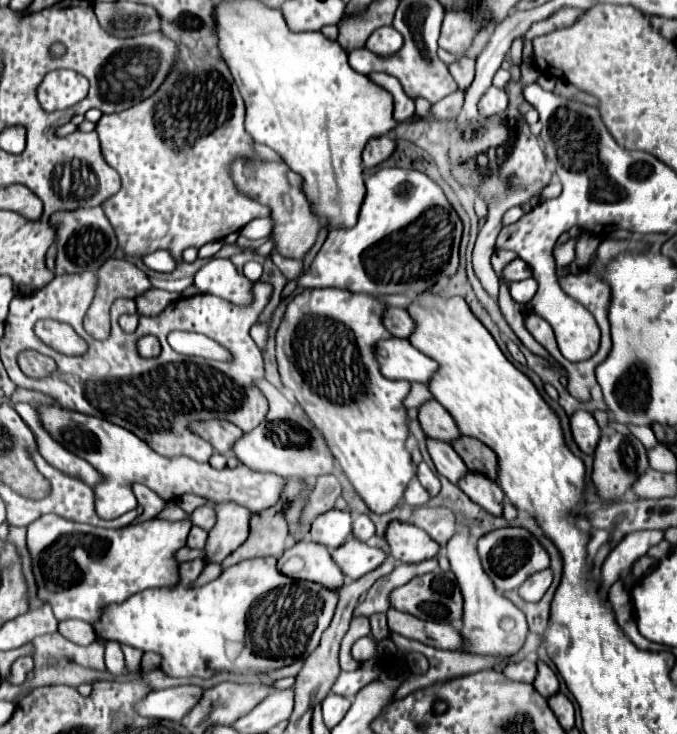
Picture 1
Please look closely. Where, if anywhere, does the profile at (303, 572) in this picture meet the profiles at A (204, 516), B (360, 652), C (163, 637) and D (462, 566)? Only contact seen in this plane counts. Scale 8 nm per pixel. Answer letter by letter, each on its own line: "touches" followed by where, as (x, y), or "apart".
A: apart
B: apart
C: touches (302, 579)
D: apart

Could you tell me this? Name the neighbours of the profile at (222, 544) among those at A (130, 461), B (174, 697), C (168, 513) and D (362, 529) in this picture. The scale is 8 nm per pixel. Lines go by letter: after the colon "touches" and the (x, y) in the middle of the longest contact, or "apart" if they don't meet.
A: touches (236, 503)
B: apart
C: apart
D: apart

